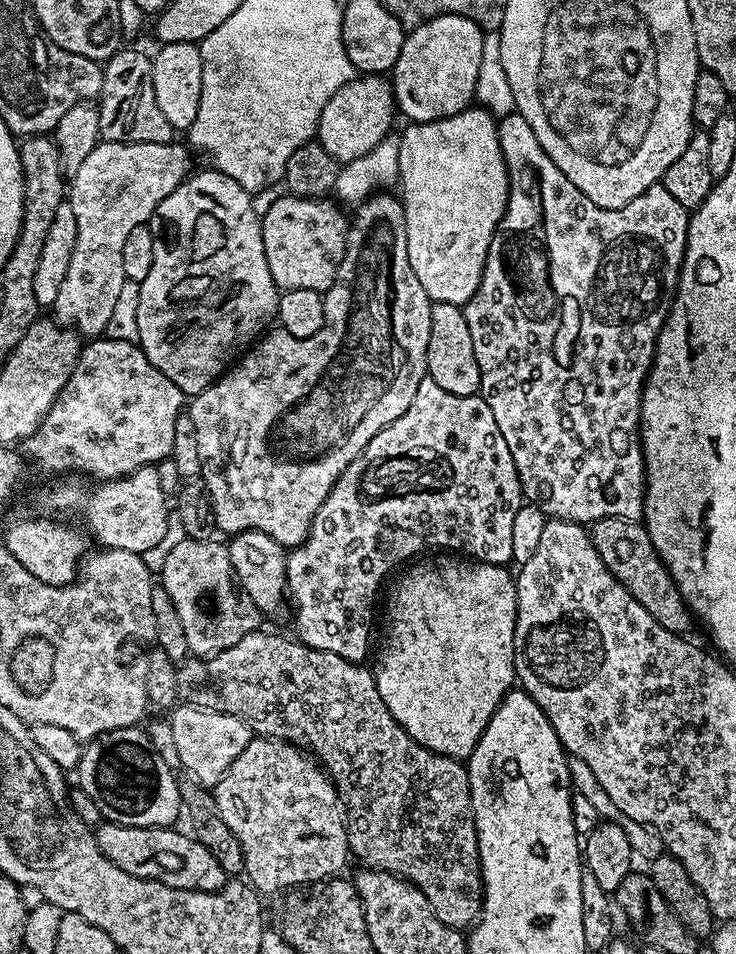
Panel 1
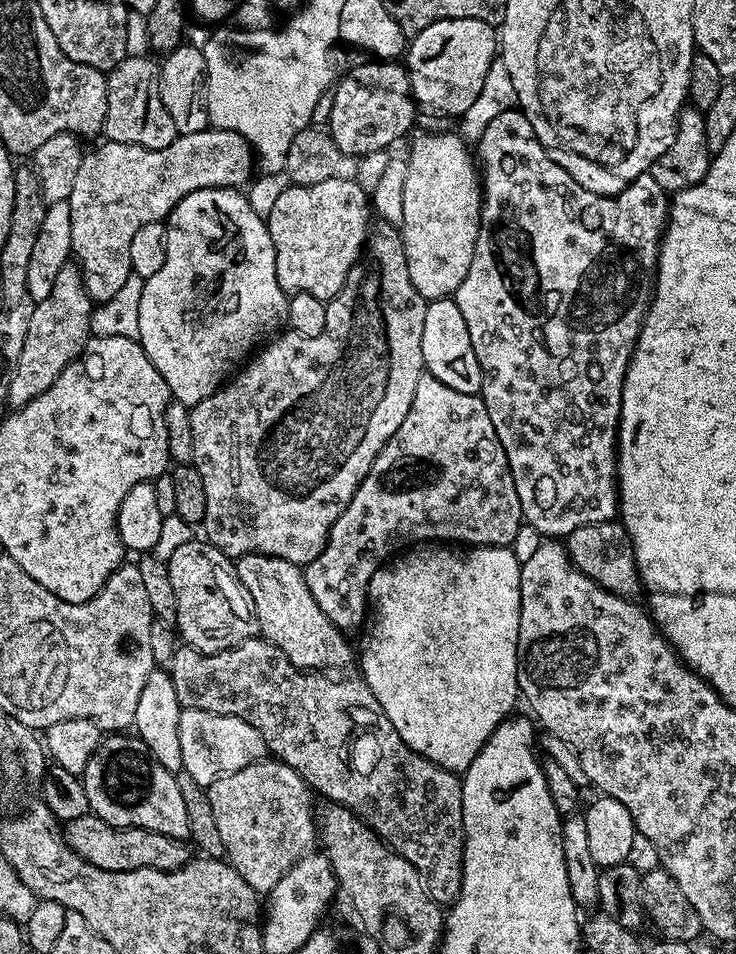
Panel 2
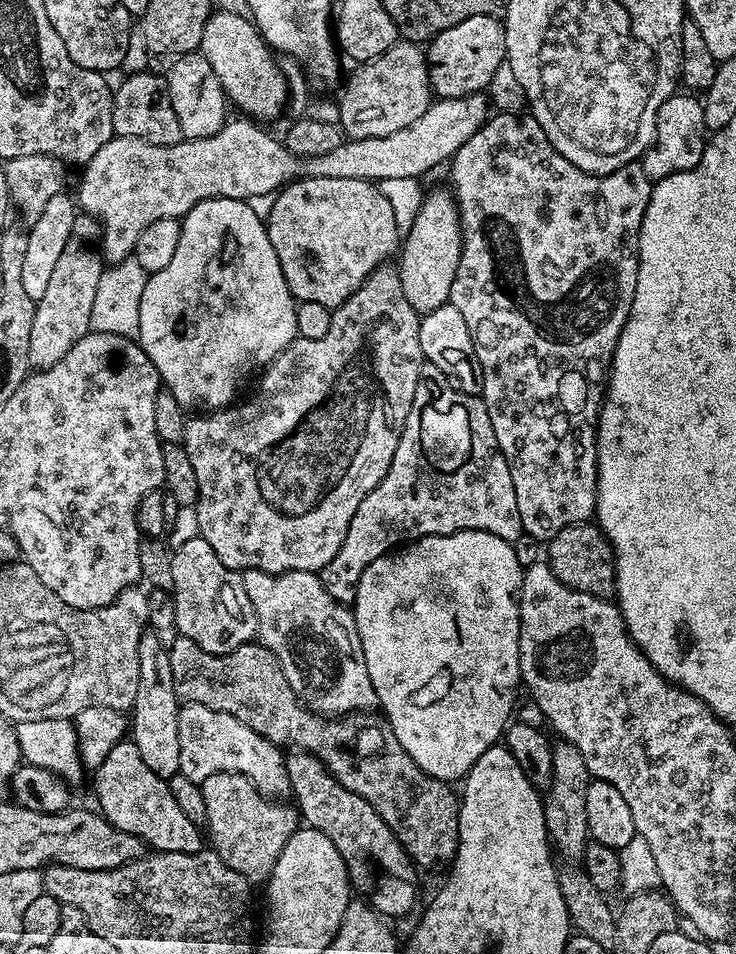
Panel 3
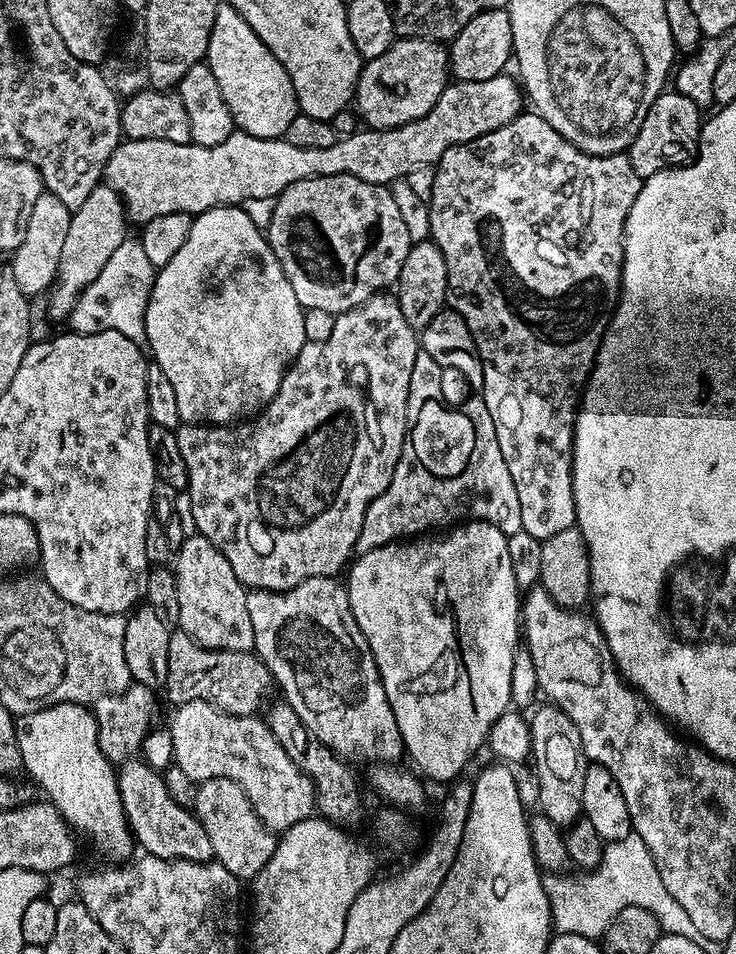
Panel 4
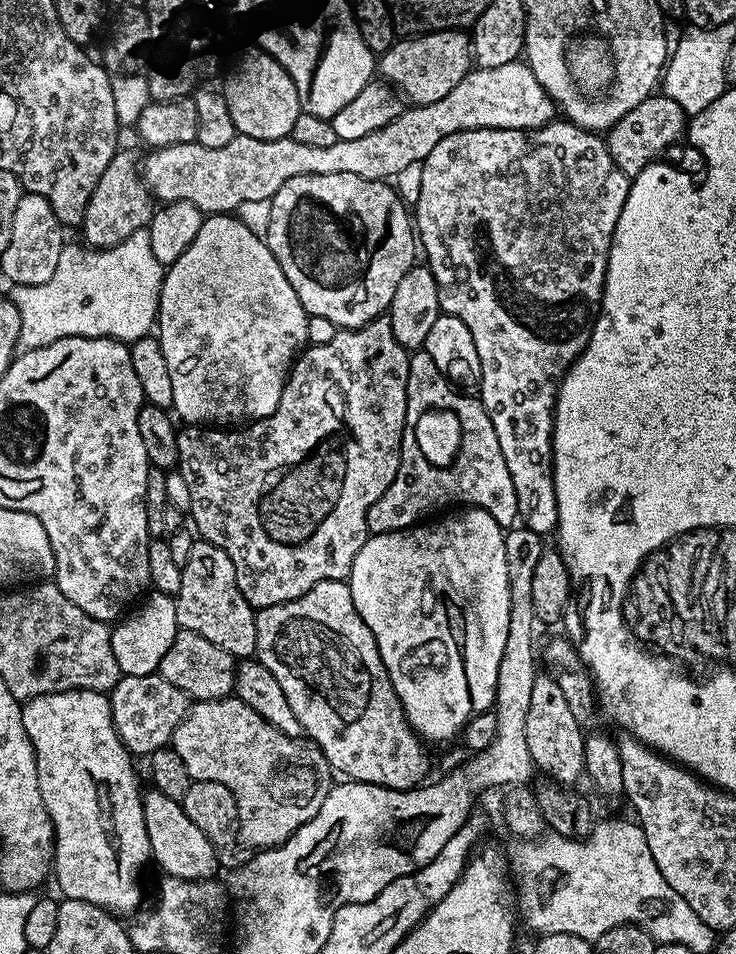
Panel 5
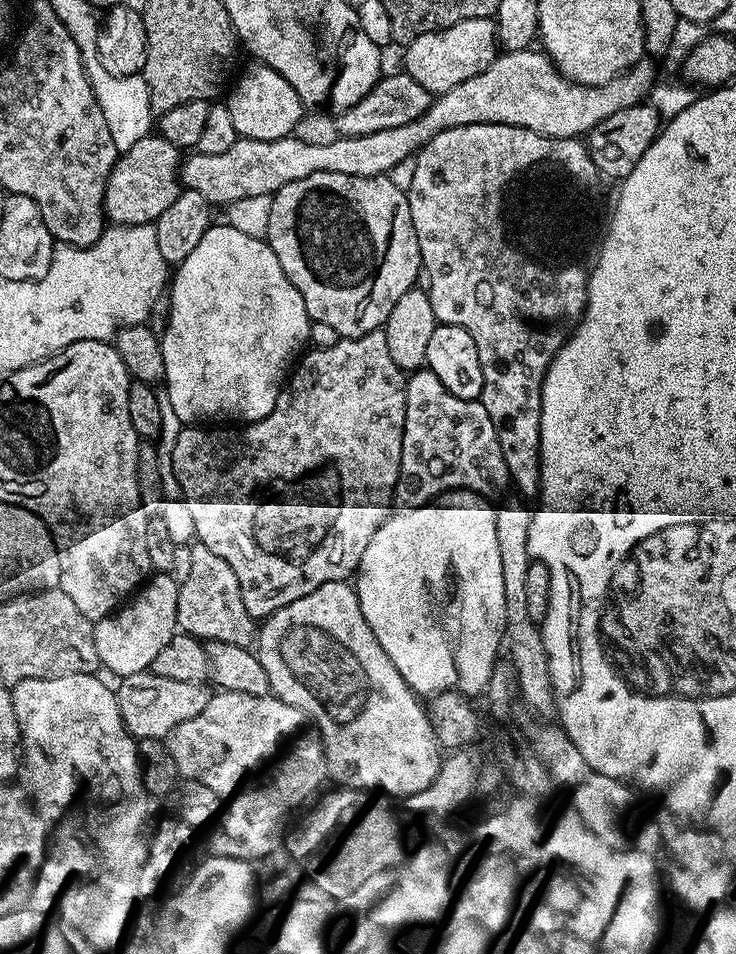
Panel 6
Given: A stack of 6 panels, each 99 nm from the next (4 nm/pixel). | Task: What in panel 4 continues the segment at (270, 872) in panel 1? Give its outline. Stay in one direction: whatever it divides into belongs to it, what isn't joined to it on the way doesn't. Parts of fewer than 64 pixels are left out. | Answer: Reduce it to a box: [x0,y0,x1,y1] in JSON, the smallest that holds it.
[194,778,277,882]

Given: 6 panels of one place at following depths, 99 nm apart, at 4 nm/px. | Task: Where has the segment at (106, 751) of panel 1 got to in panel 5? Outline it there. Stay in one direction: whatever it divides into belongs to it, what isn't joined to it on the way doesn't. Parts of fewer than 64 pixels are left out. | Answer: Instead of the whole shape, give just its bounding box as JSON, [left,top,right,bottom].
[143,790,220,880]

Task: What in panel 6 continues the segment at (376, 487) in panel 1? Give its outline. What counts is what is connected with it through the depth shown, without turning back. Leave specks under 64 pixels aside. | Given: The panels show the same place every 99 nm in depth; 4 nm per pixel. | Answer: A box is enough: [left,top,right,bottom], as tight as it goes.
[394,366,510,508]

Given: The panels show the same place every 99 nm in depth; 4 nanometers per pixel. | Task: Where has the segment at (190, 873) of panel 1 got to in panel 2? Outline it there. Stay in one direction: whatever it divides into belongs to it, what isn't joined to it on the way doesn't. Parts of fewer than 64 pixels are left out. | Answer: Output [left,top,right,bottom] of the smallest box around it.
[62,814,190,872]

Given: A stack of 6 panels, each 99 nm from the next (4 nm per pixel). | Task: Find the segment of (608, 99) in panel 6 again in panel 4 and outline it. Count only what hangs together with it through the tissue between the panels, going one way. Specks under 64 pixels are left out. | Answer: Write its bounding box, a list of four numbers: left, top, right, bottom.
[103,74,526,226]

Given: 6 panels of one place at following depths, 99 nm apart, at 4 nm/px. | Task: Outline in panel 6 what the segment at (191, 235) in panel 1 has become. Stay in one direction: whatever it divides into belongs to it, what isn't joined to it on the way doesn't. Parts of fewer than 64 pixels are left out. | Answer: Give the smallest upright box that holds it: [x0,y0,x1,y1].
[160,223,310,426]

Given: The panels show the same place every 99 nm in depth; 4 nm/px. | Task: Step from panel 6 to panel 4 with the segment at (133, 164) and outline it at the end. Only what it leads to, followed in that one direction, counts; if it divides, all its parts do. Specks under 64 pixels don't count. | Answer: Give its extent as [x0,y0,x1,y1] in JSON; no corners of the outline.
[46,182,130,321]

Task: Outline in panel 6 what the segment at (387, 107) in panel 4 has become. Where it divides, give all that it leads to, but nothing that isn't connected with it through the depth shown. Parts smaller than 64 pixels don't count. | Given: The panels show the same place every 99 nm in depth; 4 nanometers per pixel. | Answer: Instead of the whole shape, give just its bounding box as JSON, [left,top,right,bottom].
[403,16,498,94]

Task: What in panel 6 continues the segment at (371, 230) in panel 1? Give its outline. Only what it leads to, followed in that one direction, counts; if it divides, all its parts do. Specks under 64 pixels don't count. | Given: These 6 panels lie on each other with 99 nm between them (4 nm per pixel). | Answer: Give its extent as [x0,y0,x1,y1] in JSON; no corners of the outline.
[172,330,406,618]

